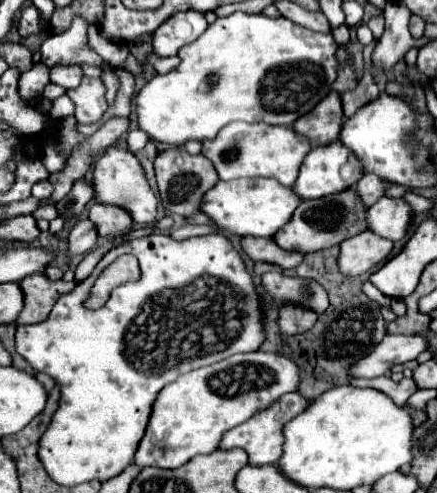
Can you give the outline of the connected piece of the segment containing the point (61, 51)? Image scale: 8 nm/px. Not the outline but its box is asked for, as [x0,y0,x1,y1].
[41,16,103,68]

